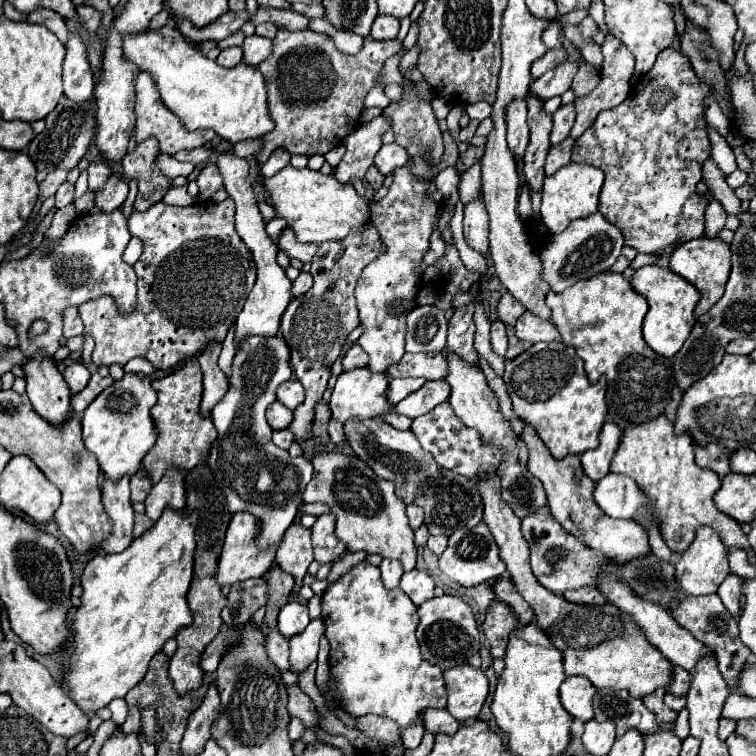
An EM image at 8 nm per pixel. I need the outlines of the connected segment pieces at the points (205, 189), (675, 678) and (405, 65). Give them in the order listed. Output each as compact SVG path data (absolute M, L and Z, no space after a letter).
M207 164L197 176L197 184L199 184L199 197L202 200L209 200L217 190L223 188L223 178L219 168L215 164Z
M673 666L673 674L671 674L671 684L667 686L667 690L671 694L679 694L679 696L685 696L687 690L689 690L689 672L679 668L679 666Z
M417 44L409 50L401 59L399 69L402 73L417 67L417 60L419 57L419 47Z

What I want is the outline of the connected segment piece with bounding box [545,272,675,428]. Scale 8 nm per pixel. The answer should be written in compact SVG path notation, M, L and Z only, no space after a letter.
M597 274L561 294L549 292L545 302L551 308L551 324L559 330L561 342L573 346L583 358L589 382L599 382L601 376L607 378L609 414L617 426L643 424L665 412L675 388L671 360L655 354L645 344L641 324L649 308L647 300L633 292L631 284L621 274Z

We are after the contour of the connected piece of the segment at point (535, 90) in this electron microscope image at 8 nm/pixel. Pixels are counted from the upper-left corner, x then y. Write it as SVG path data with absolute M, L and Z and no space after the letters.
M565 60L561 66L557 66L555 70L549 70L545 72L541 78L533 80L531 82L531 88L529 88L529 94L537 96L539 100L549 100L553 96L561 96L563 92L569 90L571 86L571 80L577 72L579 64L577 62L569 62Z

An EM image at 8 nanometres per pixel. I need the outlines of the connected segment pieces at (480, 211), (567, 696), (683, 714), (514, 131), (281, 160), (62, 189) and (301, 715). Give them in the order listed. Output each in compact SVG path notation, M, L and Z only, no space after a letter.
M477 200L473 204L465 206L465 220L463 220L463 232L465 232L465 242L481 252L481 254L489 254L489 216L485 212L485 204L483 200Z
M569 676L561 684L561 704L563 704L563 708L573 718L581 718L583 722L593 718L593 706L591 706L593 696L595 696L593 684L583 676Z
M683 708L683 710L679 712L679 716L677 716L677 730L675 730L675 734L677 734L681 740L689 734L689 722L687 722L687 718L689 718L689 712L687 712L687 708Z
M515 98L507 104L507 142L509 150L515 156L523 156L529 142L529 126L527 126L527 98Z
M279 148L279 150L275 150L275 152L269 156L267 162L263 162L263 166L261 166L259 170L261 170L261 174L263 174L265 178L269 178L269 176L277 174L281 168L285 168L285 166L289 164L289 158L291 158L291 154Z
M69 182L61 184L55 194L55 208L65 208L67 204L73 204L73 194L75 194L75 188Z
M291 684L287 686L287 694L289 694L289 702L287 702L287 710L291 716L297 716L299 720L303 720L303 724L307 728L317 724L317 712L315 706L311 702L311 698L307 694L303 694L303 690L299 688L299 684Z

